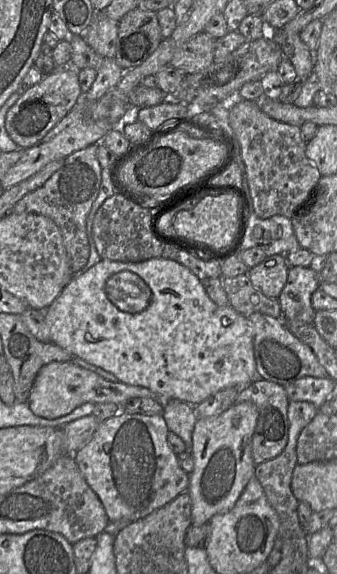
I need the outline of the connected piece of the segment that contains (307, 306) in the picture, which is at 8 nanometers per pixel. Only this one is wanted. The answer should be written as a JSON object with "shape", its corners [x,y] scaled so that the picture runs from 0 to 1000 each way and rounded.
{"shape":[[[861,463],[825,524],[846,559],[929,564],[926,512],[947,502],[947,474],[920,465]]]}

